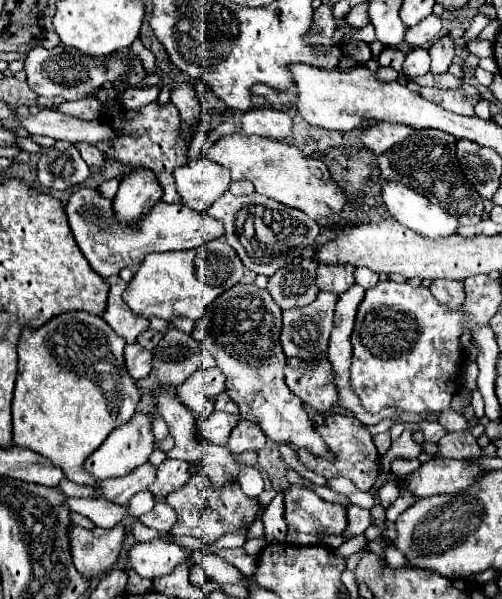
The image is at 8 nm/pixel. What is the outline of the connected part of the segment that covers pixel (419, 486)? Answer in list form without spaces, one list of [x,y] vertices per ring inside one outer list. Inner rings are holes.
[[[428,459],[416,471],[412,471],[412,473],[408,473],[404,477],[404,481],[400,483],[400,495],[386,507],[386,519],[388,521],[394,521],[402,511],[406,511],[420,497],[454,493],[454,491],[460,491],[462,487],[470,487],[470,483],[474,483],[474,479],[480,473],[482,471],[478,471],[474,465],[468,465],[466,461],[456,461],[456,459]]]

